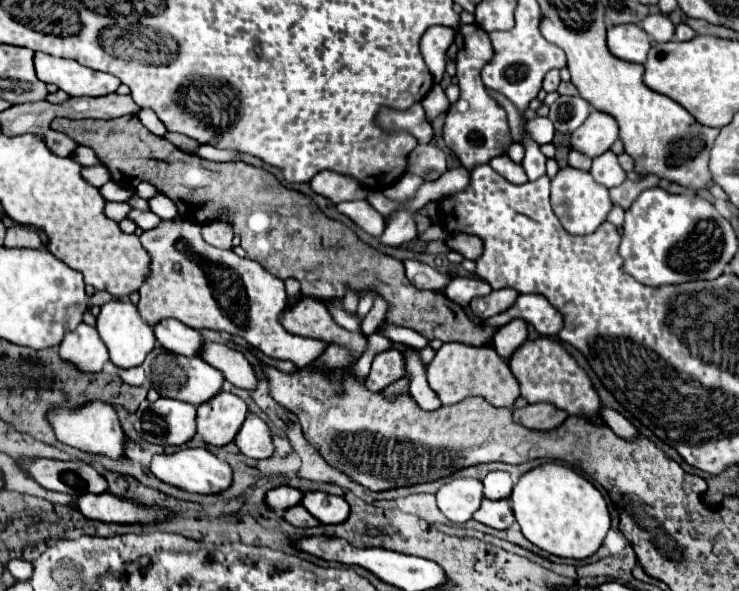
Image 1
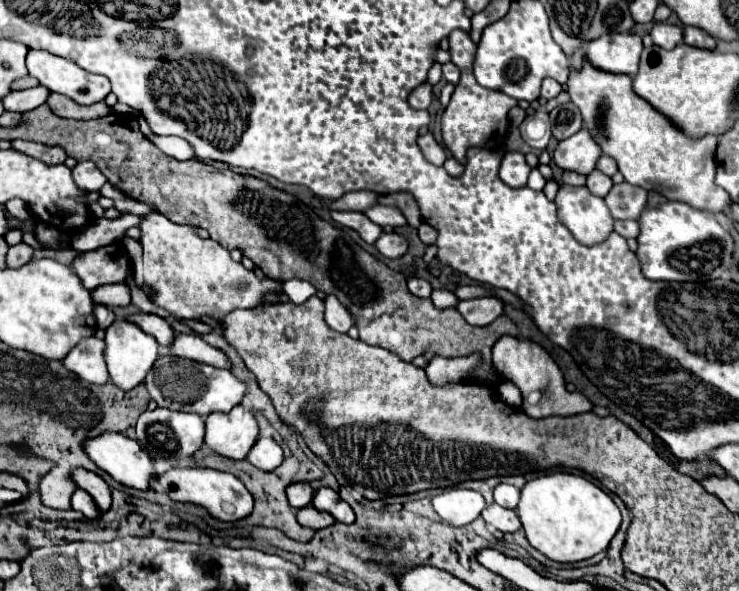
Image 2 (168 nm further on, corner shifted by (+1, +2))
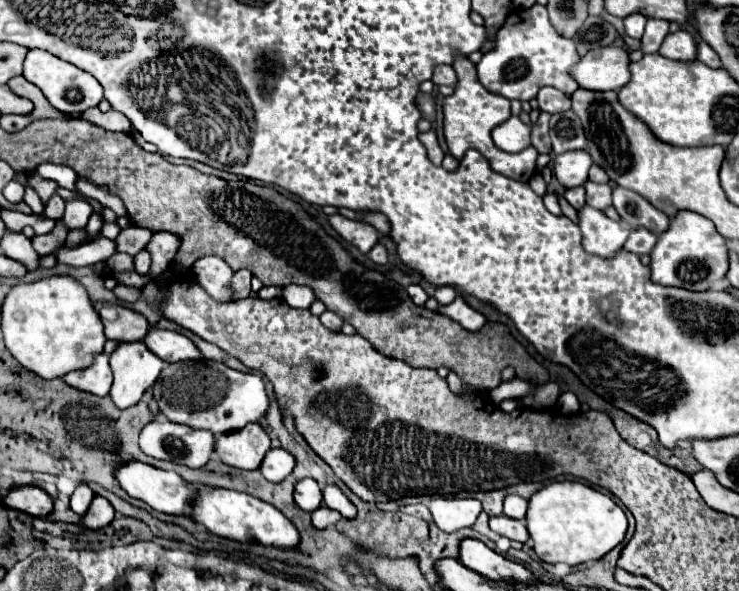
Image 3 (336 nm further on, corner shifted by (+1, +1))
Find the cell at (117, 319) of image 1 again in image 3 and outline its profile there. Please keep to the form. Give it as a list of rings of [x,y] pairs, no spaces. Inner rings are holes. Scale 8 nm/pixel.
[[[142,341],[138,343],[120,343],[118,349],[110,355],[110,367],[114,371],[114,385],[110,397],[118,409],[128,409],[136,405],[144,391],[148,391],[158,373],[162,371],[164,361],[156,357]]]

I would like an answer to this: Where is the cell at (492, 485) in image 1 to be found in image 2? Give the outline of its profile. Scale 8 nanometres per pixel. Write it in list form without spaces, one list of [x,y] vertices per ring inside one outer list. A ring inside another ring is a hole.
[[[498,484],[494,488],[494,502],[504,508],[516,508],[520,500],[520,490],[512,484]]]

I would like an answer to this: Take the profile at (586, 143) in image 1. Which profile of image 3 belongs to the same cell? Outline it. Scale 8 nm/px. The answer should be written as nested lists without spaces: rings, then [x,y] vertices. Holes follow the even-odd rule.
[[[568,151],[554,157],[552,171],[562,187],[572,189],[586,183],[590,165],[592,165],[592,159],[586,151]]]

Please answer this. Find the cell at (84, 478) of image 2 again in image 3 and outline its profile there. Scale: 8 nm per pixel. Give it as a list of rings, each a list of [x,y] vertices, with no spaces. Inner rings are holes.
[[[96,495],[92,505],[90,505],[90,509],[86,511],[86,515],[82,519],[84,519],[82,521],[84,527],[88,527],[88,529],[102,529],[102,527],[112,523],[114,509],[112,509],[112,505],[104,497]]]

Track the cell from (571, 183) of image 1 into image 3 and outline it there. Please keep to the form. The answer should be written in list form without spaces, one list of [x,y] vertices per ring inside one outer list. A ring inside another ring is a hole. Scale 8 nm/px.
[[[584,207],[578,211],[580,217],[580,231],[584,235],[584,249],[592,255],[610,259],[616,257],[626,243],[626,237],[630,235],[628,227],[622,227],[620,223],[608,219],[602,211]]]

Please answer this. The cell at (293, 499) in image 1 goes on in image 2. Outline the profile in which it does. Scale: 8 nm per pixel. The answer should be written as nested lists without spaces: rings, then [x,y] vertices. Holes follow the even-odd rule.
[[[294,482],[294,484],[290,484],[290,488],[286,488],[288,502],[294,508],[308,506],[310,500],[312,500],[312,494],[314,494],[314,490],[306,482]]]

